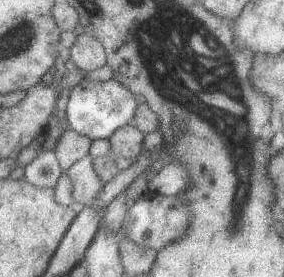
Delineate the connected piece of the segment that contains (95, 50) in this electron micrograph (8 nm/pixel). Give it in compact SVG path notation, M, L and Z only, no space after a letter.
M80 34L70 47L70 58L78 70L95 71L108 65L105 46L89 34Z

